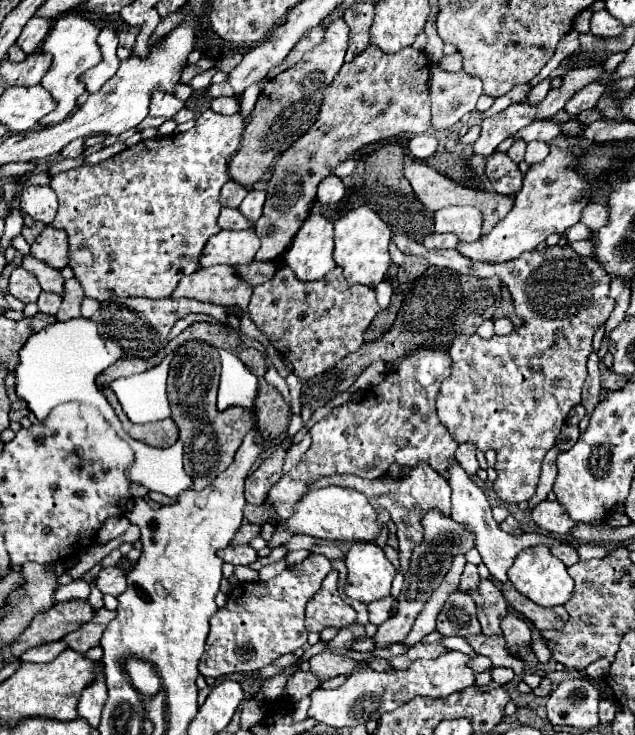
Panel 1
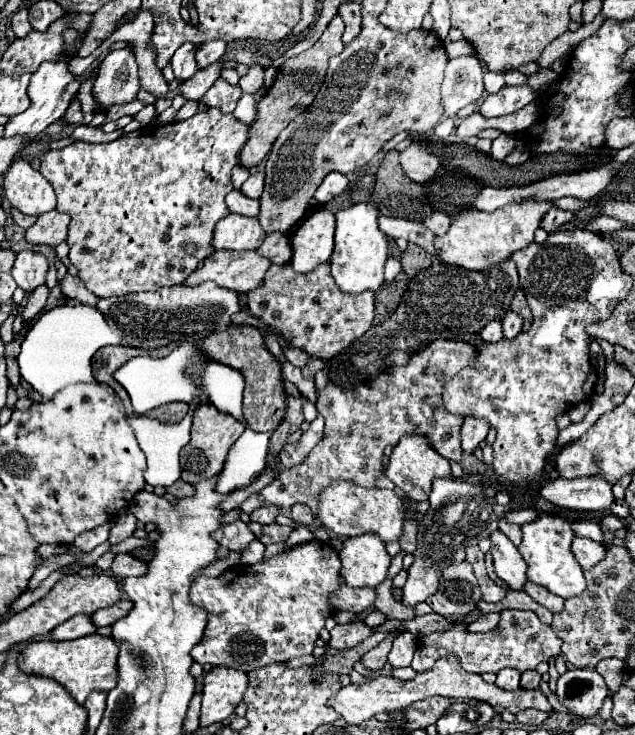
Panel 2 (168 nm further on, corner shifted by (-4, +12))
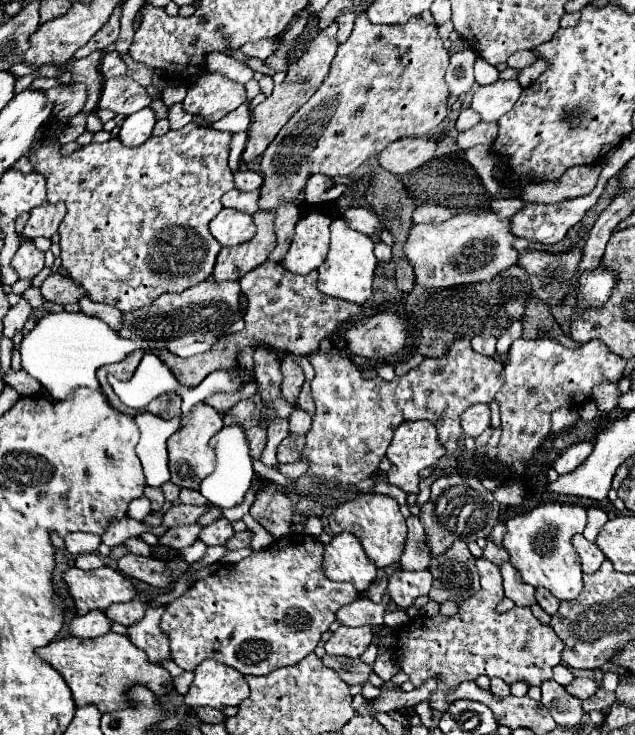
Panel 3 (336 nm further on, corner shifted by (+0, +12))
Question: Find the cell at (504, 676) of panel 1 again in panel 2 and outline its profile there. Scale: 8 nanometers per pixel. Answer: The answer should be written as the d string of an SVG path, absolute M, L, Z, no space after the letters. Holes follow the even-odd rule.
M502 668L498 672L496 686L502 690L518 690L520 688L520 672L516 668Z

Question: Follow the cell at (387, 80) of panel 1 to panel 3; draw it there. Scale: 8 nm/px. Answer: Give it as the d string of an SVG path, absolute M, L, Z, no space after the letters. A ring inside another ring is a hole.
M358 14L356 18L356 24L354 24L354 30L350 34L350 38L338 46L338 52L332 60L332 66L330 66L330 72L328 76L324 78L322 86L316 90L316 94L282 126L282 130L276 134L276 138L270 142L270 146L266 148L266 152L262 154L262 176L264 176L264 184L260 188L260 210L268 210L268 208L280 208L284 204L290 204L290 202L298 202L298 196L304 192L304 186L306 186L306 180L316 174L316 172L322 172L326 176L348 176L352 174L362 162L366 162L370 156L376 156L378 152L384 150L384 146L388 146L392 140L398 140L398 138L420 138L420 136L432 136L440 122L446 118L446 102L448 102L448 86L444 82L444 72L448 68L448 52L446 48L442 46L442 38L438 36L438 28L434 24L426 24L420 16L411 18L406 24L396 25L379 25L372 24L366 14Z

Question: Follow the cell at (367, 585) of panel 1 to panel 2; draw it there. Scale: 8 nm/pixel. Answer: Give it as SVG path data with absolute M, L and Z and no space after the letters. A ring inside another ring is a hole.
M372 532L346 538L344 548L340 550L340 560L340 572L352 588L376 588L388 578L390 554L386 552L386 544Z

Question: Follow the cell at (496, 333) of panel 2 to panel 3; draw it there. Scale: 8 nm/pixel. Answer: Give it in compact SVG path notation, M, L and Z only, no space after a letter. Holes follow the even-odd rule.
M474 336L470 340L470 344L472 344L474 352L480 352L484 356L494 356L494 350L496 350L496 338L494 336Z

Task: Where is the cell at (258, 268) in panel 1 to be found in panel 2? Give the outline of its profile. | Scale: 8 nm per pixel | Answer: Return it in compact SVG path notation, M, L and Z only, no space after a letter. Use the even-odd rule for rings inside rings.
M280 232L266 236L266 240L262 242L262 246L256 252L266 256L272 264L286 264L286 262L290 262L290 256L292 256L290 242L288 242L286 234L280 234Z

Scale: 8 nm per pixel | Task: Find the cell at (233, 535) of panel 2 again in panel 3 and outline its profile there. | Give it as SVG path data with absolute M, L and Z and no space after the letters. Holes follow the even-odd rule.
M222 516L220 520L204 526L198 534L198 538L206 544L206 546L216 546L216 544L226 544L228 538L234 536L234 530L230 526L230 522Z

